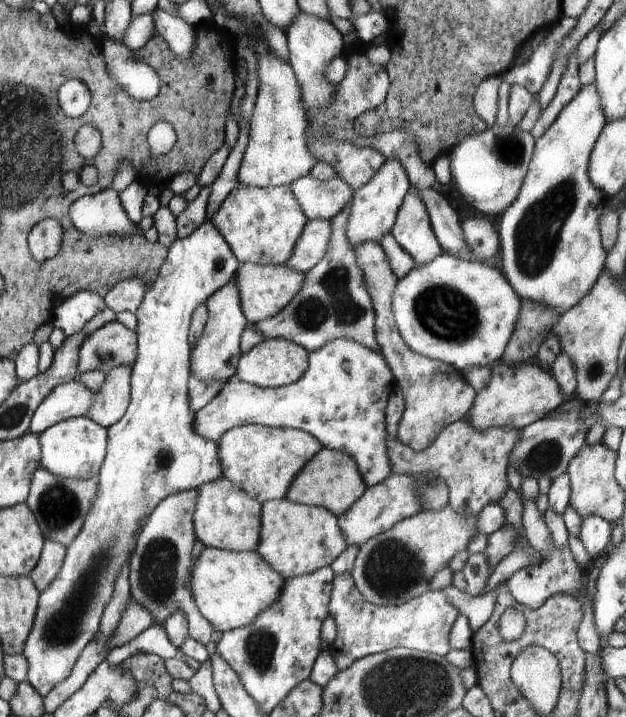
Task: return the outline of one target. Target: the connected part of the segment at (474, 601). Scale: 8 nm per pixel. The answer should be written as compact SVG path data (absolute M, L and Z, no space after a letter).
M453 585L442 589L445 598L473 623L474 631L480 630L493 614L495 590L479 597L472 597L467 591L458 590Z

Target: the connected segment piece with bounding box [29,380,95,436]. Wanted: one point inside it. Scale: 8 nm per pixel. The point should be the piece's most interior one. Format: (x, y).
(71, 400)

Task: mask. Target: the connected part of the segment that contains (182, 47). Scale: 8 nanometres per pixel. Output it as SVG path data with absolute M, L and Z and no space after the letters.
M154 9L152 18L157 34L168 43L170 50L178 58L191 57L196 28L162 9Z

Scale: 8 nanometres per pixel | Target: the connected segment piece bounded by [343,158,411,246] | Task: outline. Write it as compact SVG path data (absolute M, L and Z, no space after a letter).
M394 158L387 159L385 164L365 186L353 195L353 204L349 218L343 221L347 238L352 246L364 242L380 242L391 233L398 210L411 188L406 168Z

